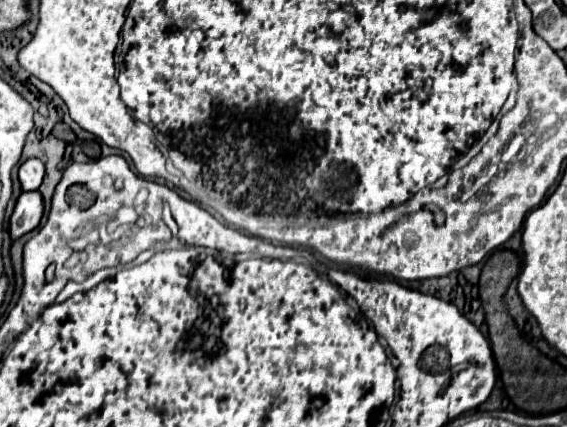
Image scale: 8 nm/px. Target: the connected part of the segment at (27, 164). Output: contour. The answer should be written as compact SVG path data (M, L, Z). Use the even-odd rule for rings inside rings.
M36 157L26 159L26 161L20 165L20 173L18 173L20 183L22 183L22 189L24 189L24 191L34 191L34 189L38 189L38 187L42 185L44 171L46 171L46 167L44 167L44 163L42 163L40 159L36 159Z

